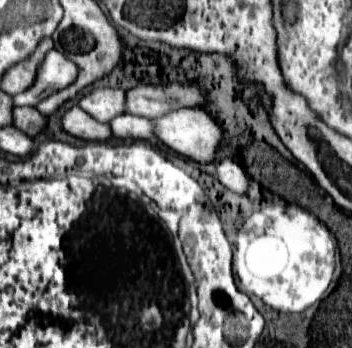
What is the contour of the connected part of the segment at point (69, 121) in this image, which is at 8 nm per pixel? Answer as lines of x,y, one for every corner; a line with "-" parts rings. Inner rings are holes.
77,106
67,108
59,122
61,122
61,128
65,132
69,132
77,138
83,138
83,140
107,140
107,138
113,136
109,132
109,128
105,128
103,122
93,120
87,112
83,112

